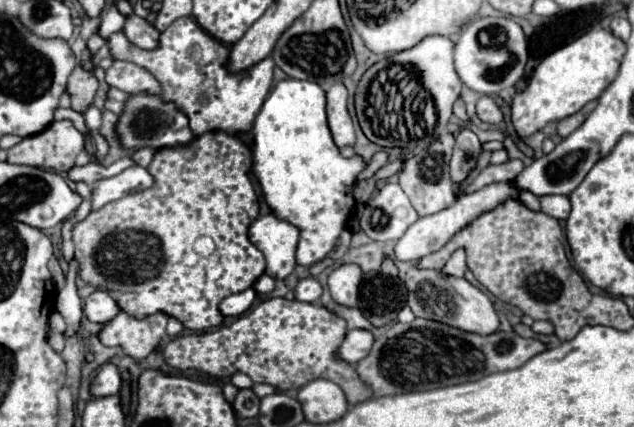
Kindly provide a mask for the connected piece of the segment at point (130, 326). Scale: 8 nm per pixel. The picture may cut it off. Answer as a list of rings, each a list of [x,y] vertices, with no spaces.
[[[119,311],[109,323],[99,331],[99,341],[107,347],[123,347],[123,351],[133,359],[147,357],[165,335],[167,325],[165,313],[155,313],[145,319],[133,319],[125,311]]]

